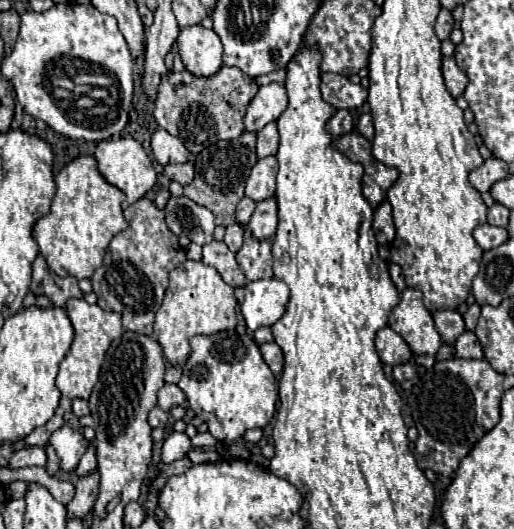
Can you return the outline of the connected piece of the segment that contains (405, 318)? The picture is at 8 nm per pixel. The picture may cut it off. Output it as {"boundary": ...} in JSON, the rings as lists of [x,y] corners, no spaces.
{"boundary":[[[405,287],[397,309],[393,309],[393,315],[389,317],[389,327],[407,341],[415,355],[435,355],[441,347],[441,337],[431,313],[423,305],[423,293],[419,289]]]}

